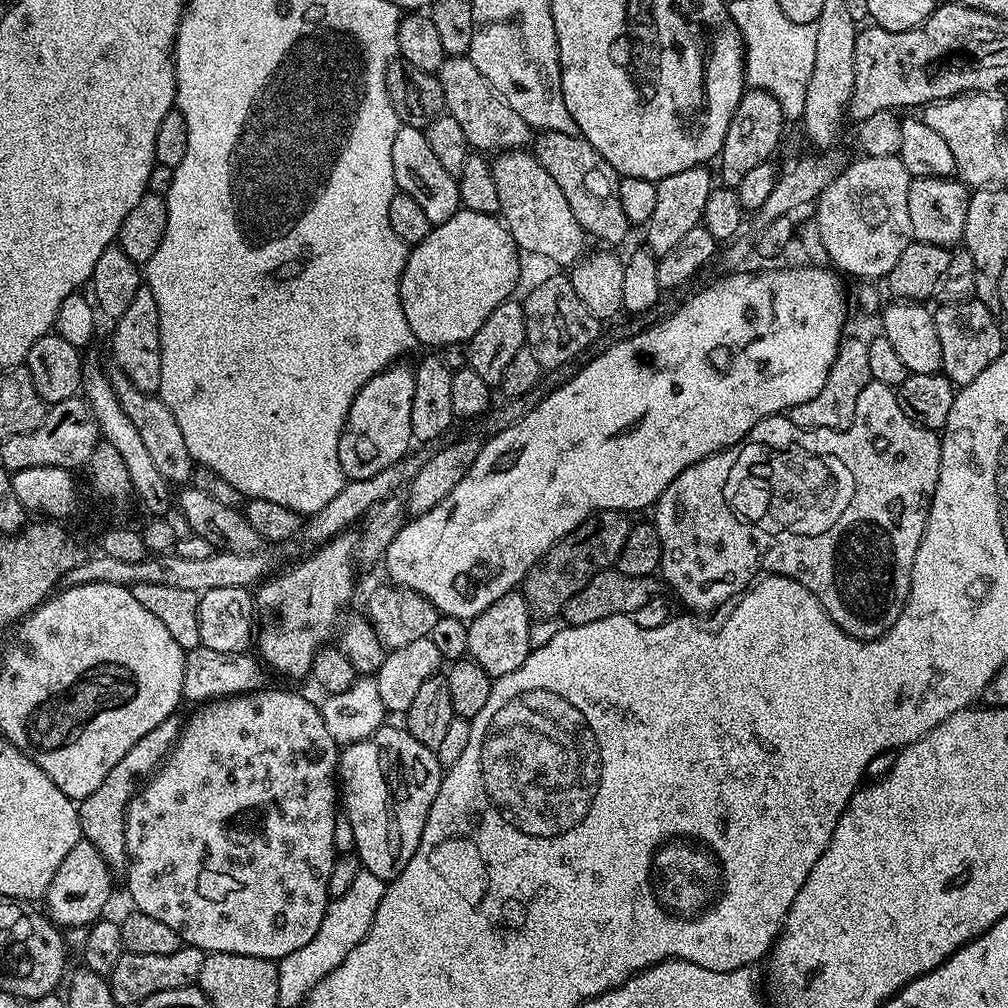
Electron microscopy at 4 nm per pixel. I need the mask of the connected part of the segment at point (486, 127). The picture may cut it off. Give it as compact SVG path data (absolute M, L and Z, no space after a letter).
M450 56L443 62L439 70L440 85L444 95L444 107L447 115L462 126L462 134L466 134L469 149L475 150L480 154L499 154L520 150L524 144L533 139L533 129L529 128L528 123L490 86L488 79L474 66L474 62L467 56Z

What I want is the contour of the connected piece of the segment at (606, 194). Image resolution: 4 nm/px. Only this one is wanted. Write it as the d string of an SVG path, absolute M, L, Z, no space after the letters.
M541 131L535 137L535 144L536 161L544 167L546 174L550 174L550 178L554 178L554 182L558 182L558 190L566 194L566 202L570 202L570 210L584 227L585 233L591 239L593 236L601 240L604 246L622 243L628 236L630 225L622 210L622 202L618 199L621 177L614 166L610 166L610 162L606 162L606 158L602 158L602 154L598 154L598 150L579 134L571 136Z

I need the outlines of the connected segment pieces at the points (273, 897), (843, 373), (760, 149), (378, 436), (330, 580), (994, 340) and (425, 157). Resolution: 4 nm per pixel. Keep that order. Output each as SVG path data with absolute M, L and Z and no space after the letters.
M267 688L205 703L203 706L197 707L196 713L186 720L180 729L180 739L172 747L167 760L152 773L147 783L137 791L136 795L132 797L132 801L128 803L128 813L126 814L128 871L126 881L128 880L128 892L132 895L133 902L136 903L133 904L135 911L150 914L150 918L158 918L158 922L166 922L166 926L170 926L170 930L174 930L174 934L178 934L187 947L201 948L205 954L210 952L246 954L254 958L266 958L273 962L279 962L286 954L290 954L294 950L302 950L302 946L306 946L306 942L310 942L310 938L314 938L314 934L318 934L318 926L322 926L322 918L328 909L330 870L334 870L334 862L338 855L334 846L334 818L338 815L338 745L334 742L334 738L330 738L330 730L326 730L326 722L322 718L317 701L307 700L306 697L299 696L296 692L287 692L284 688Z
M848 339L840 341L838 354L826 374L826 386L822 386L822 390L818 390L818 395L810 398L810 402L802 402L802 406L788 409L787 418L790 422L794 422L794 426L844 432L854 422L854 410L858 410L858 394L866 390L866 386L872 381L872 375L868 358L868 340Z
M748 88L738 102L738 110L734 110L734 118L730 118L730 130L726 130L726 142L718 157L718 165L720 164L721 168L720 176L718 172L719 183L726 188L736 188L742 182L742 178L746 178L746 173L754 170L754 166L769 163L773 159L772 151L780 144L780 135L783 134L784 127L786 121L782 114L782 106L778 106L776 99L756 88Z
M393 366L378 373L358 390L338 442L338 462L349 481L370 478L410 452L410 406L414 398L414 371Z
M355 531L341 532L329 542L319 545L313 552L316 553L306 557L301 564L296 564L277 576L269 575L254 592L254 620L258 625L254 644L255 647L260 647L259 659L284 676L307 677L311 673L316 653L331 641L328 639L331 638L332 631L333 636L337 631L336 623L340 620L340 611L351 602L352 591L356 588L358 536Z
M975 298L960 304L941 303L935 309L938 326L938 342L942 342L942 372L953 385L963 386L974 382L990 362L994 362L1005 351L1004 336L1000 333L1001 321L993 309Z
M401 124L398 134L394 134L392 161L397 189L410 194L410 198L418 202L418 206L426 213L426 218L430 218L433 226L446 222L461 207L457 177L451 176L446 166L438 162L438 154L434 154L425 129Z

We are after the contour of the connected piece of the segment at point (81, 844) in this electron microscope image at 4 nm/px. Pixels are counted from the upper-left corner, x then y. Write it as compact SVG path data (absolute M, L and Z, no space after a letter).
M82 838L74 846L74 850L70 850L70 854L62 858L62 866L58 866L48 891L42 897L48 919L64 930L87 929L105 915L104 907L112 896L112 883L112 871L108 869L108 863L102 858L102 854L98 854L98 850L94 850L94 846L90 846L90 842Z

